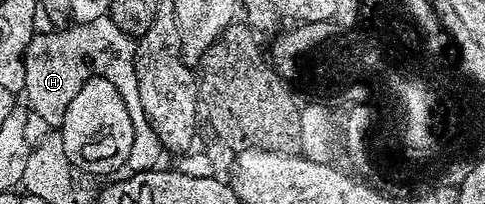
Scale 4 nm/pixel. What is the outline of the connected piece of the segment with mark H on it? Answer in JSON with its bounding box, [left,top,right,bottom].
[24,16,163,173]

